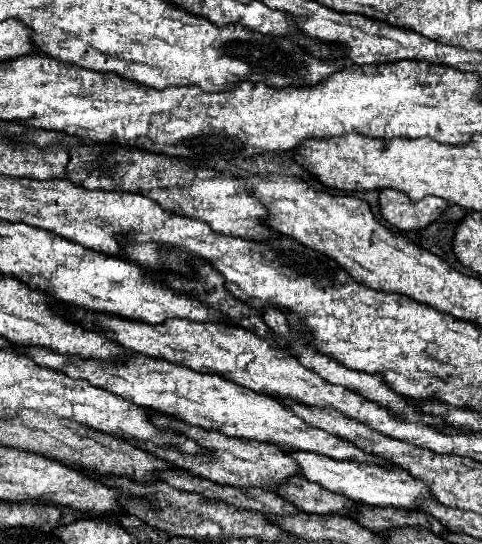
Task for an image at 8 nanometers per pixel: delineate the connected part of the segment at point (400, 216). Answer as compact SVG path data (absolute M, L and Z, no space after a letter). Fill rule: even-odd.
M393 188L381 190L379 204L383 218L399 230L425 228L449 206L449 202L443 198L423 198L419 202L411 202L407 194L401 194Z

